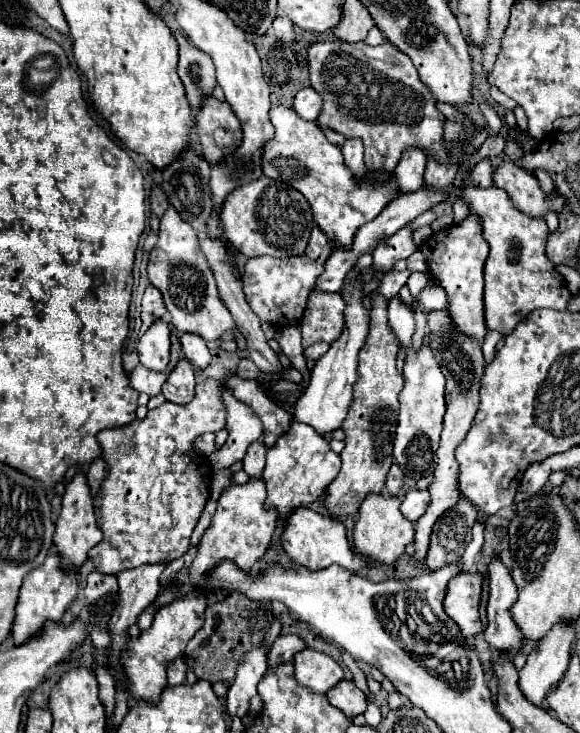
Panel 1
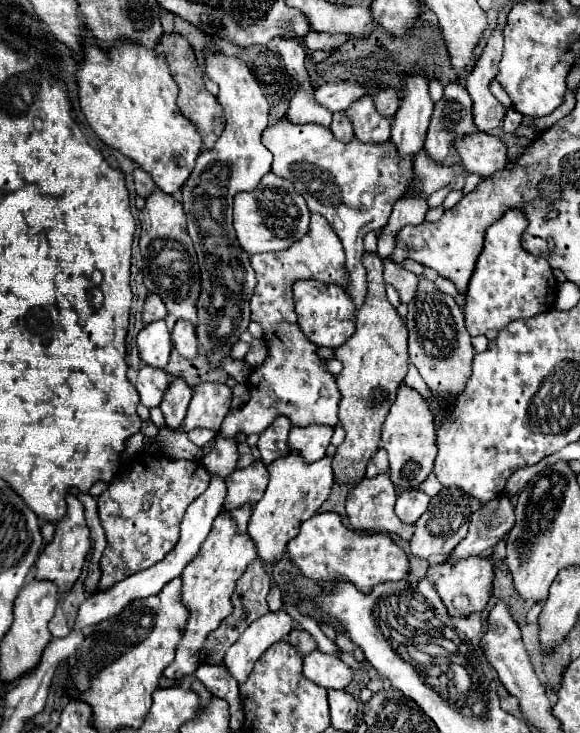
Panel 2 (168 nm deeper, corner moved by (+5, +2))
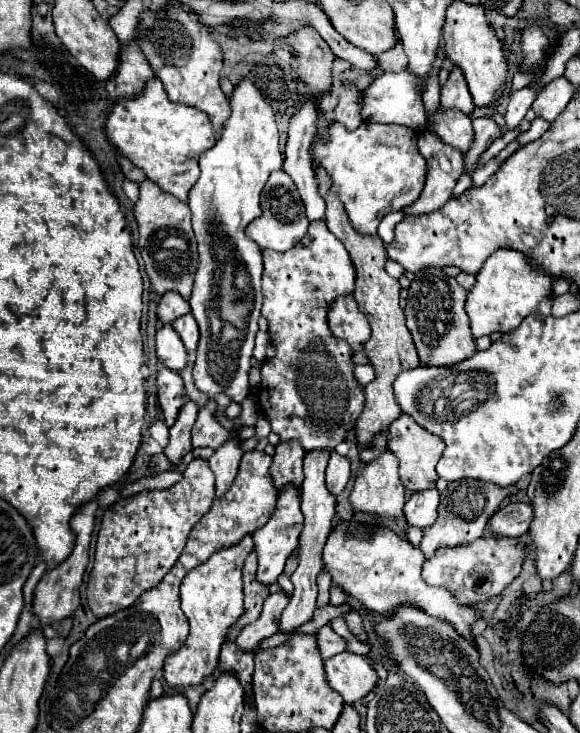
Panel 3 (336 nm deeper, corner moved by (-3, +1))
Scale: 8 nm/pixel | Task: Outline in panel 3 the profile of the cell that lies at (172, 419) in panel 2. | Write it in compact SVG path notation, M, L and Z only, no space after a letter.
M185 402L181 408L181 414L175 422L175 426L169 430L169 444L165 448L165 456L171 466L181 464L181 458L191 452L191 428L197 418L197 404L195 402Z

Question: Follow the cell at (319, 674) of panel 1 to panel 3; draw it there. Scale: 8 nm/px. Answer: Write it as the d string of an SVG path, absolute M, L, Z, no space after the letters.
M341 652L325 660L325 672L329 686L343 696L345 704L355 704L365 698L379 680L369 660L353 652Z

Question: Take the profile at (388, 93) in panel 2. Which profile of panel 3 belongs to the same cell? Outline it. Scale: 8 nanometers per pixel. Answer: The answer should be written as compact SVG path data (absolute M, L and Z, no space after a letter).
M405 68L401 72L383 72L381 76L377 76L373 80L373 84L365 90L363 94L363 118L369 120L369 122L381 122L381 124L403 124L403 126L409 126L409 128L423 128L427 126L427 114L425 114L425 108L423 108L423 102L421 102L421 92L415 88L415 80L411 80L411 70Z

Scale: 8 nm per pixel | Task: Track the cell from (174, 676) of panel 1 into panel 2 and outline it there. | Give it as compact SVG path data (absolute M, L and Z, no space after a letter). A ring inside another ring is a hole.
M245 503L243 507L237 507L233 511L221 511L217 515L217 519L213 521L213 529L207 535L207 539L203 541L199 553L195 555L195 559L191 563L187 563L181 579L183 579L183 603L187 603L187 609L191 611L191 617L187 621L183 639L177 647L175 653L175 661L163 671L165 677L169 679L181 679L185 675L195 673L195 669L199 667L199 651L201 645L205 641L205 637L209 635L211 629L217 629L221 619L225 619L231 613L231 593L235 589L237 579L243 575L245 567L249 567L255 559L255 541L251 539L251 535L247 533L247 523L251 517L251 503ZM187 645L193 645L193 653Z

